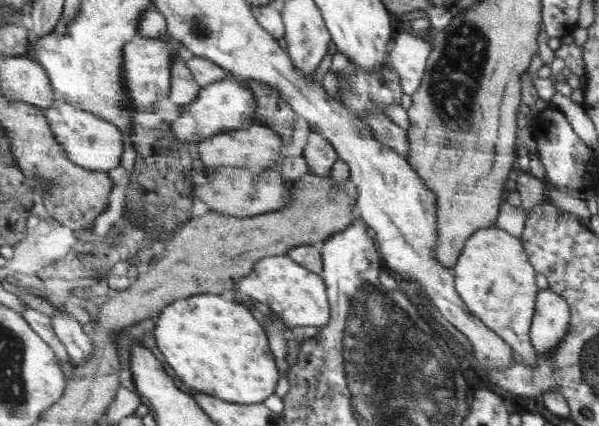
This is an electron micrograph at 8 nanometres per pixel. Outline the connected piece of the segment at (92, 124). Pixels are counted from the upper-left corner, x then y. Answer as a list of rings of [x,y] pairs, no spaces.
[[[53,100],[47,107],[47,118],[56,135],[56,141],[64,147],[67,156],[79,166],[93,171],[105,171],[120,166],[123,153],[123,134],[113,122],[107,123],[104,118],[97,117],[89,110],[71,105],[66,101]]]

